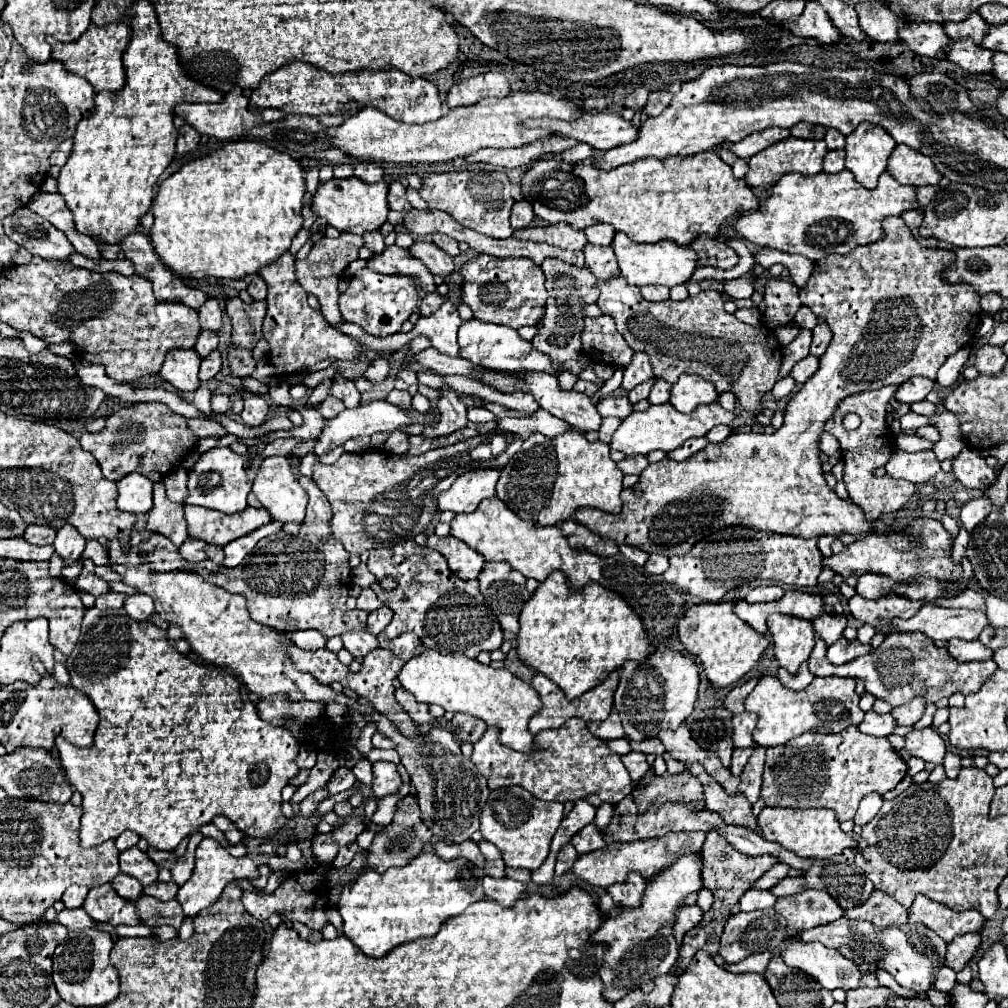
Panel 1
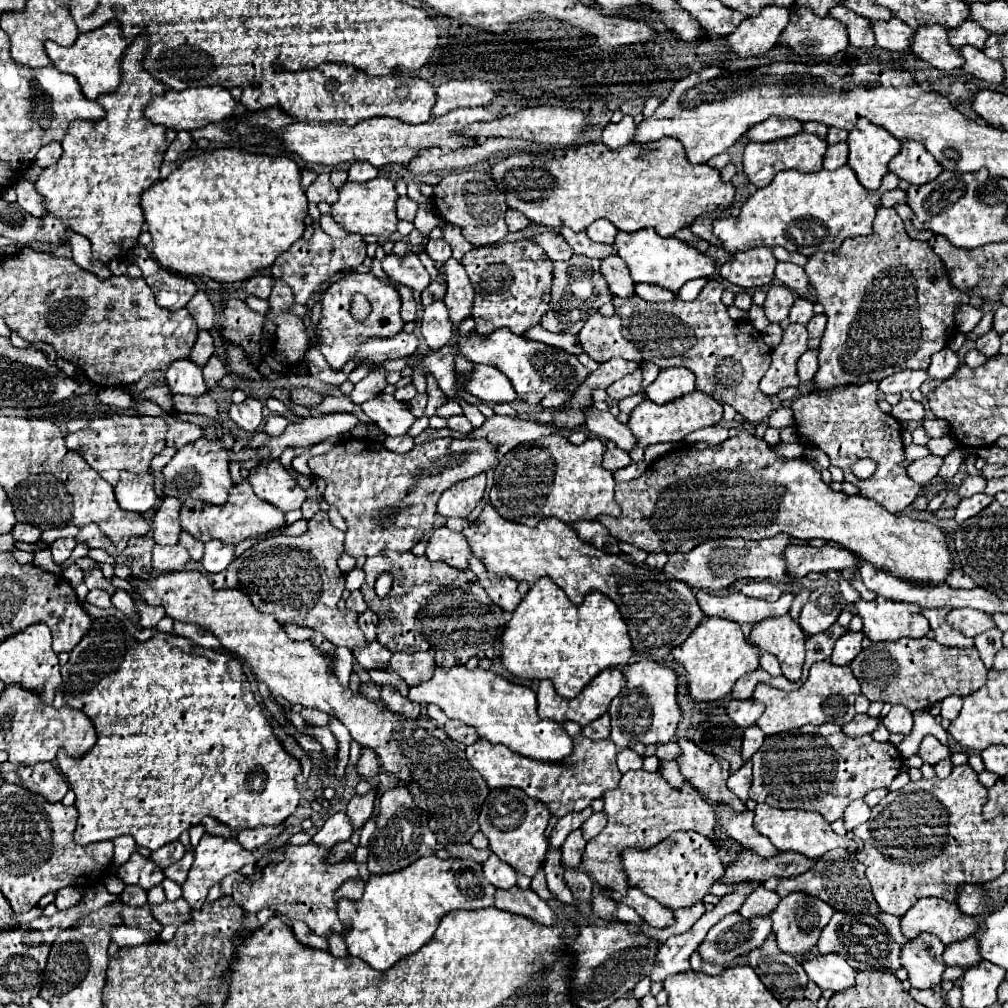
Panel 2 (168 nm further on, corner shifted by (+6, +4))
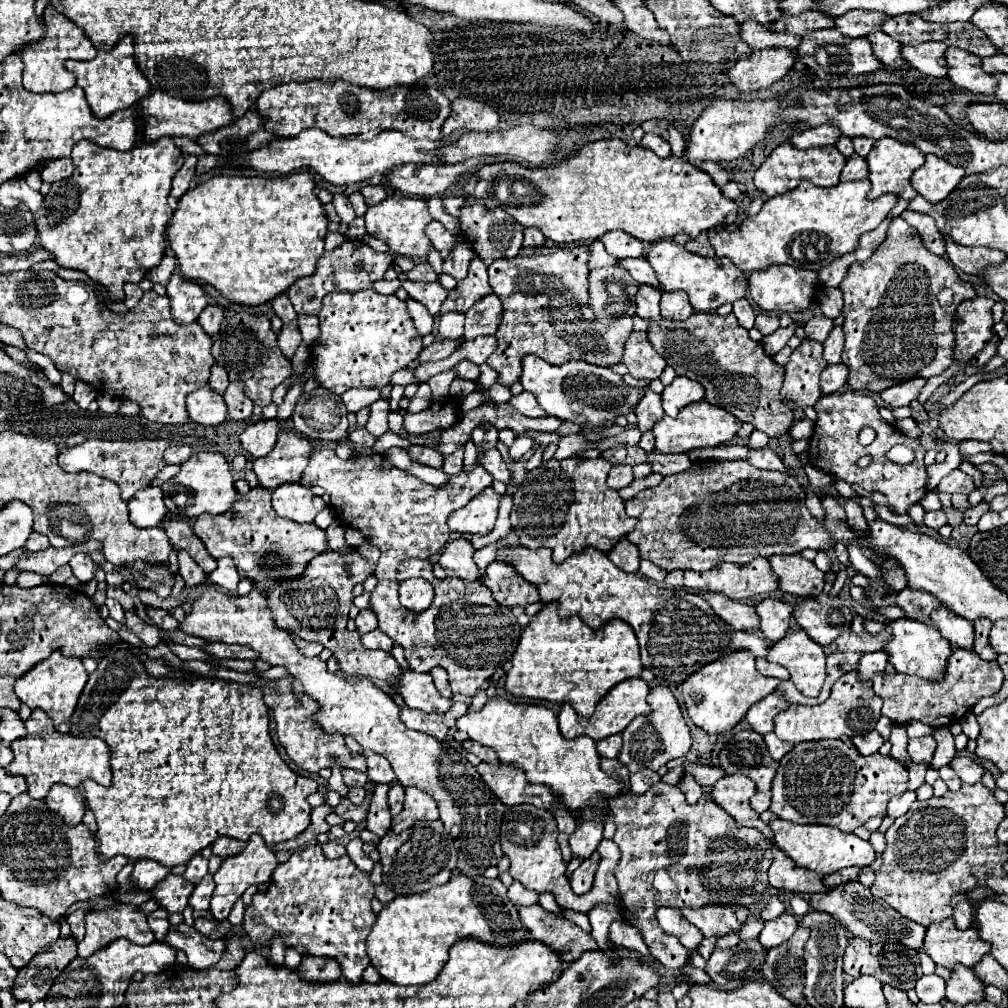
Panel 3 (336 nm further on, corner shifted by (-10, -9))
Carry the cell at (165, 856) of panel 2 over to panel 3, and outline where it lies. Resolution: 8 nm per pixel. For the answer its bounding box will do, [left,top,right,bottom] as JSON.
[184,854,208,884]

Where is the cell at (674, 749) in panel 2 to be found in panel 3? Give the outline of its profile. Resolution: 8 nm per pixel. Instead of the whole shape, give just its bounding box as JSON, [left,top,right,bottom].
[684,764,726,788]

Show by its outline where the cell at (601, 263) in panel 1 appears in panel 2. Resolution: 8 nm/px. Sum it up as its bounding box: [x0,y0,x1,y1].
[600,255,634,297]

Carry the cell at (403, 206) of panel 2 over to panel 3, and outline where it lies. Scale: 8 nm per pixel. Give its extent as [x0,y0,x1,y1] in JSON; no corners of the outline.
[426,222,456,250]

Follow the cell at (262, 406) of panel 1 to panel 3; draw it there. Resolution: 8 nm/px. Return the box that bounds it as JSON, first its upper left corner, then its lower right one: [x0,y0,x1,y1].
[240,420,278,458]

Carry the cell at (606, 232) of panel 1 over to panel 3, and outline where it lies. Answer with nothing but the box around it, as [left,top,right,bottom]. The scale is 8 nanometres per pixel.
[600,230,646,258]

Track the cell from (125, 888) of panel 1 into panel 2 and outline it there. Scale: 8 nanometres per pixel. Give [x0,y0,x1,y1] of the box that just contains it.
[120,885,146,907]

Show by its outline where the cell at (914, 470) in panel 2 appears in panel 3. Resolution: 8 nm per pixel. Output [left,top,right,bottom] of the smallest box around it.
[938,470,974,494]

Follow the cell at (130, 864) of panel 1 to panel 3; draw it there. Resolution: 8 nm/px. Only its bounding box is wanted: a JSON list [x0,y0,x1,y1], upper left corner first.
[152,874,194,912]

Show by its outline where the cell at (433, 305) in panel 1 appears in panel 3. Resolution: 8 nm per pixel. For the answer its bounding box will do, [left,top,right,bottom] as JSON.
[442,256,492,312]

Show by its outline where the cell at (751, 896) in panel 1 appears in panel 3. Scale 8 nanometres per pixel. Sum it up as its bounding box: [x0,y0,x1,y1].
[758,912,798,948]

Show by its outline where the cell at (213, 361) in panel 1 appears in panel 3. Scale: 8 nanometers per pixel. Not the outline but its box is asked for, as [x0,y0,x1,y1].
[224,384,254,420]

